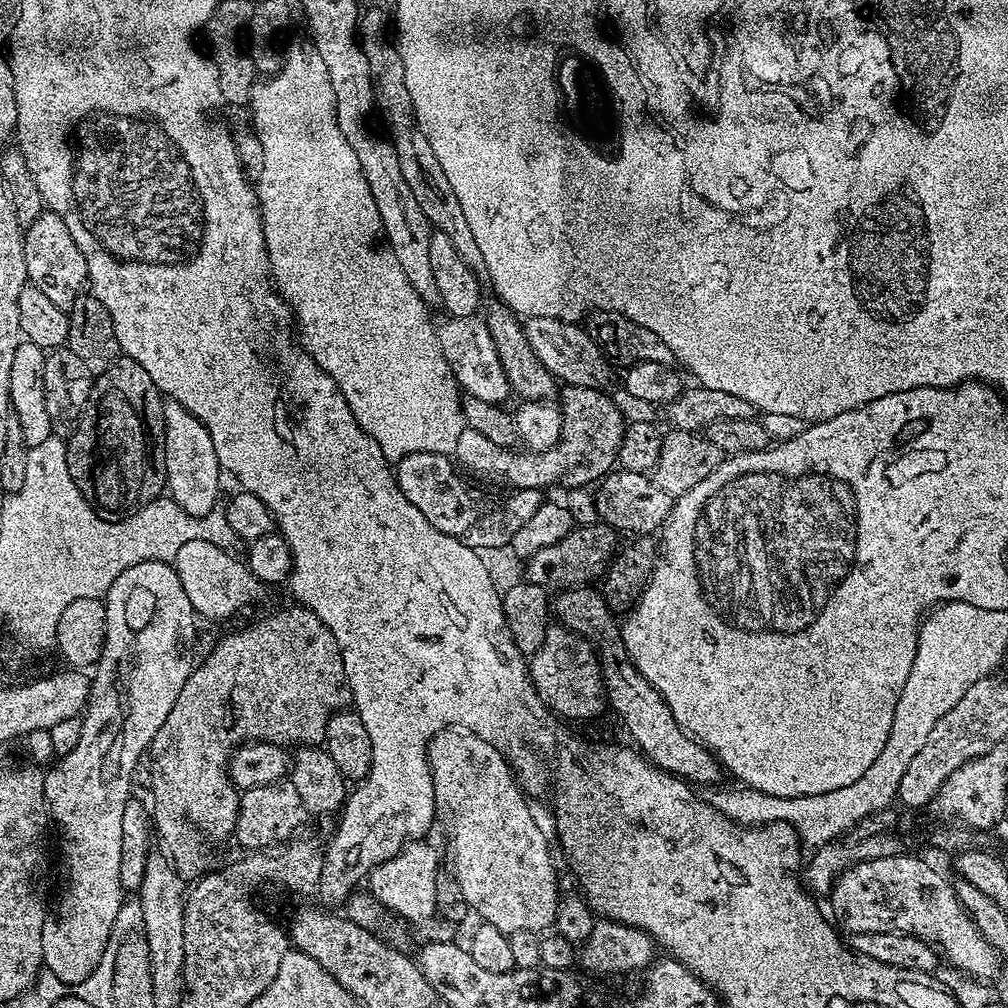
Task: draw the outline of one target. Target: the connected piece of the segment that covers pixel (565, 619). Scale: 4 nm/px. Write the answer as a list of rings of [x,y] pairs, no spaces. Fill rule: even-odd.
[[[592,586],[570,588],[559,593],[560,596],[551,601],[550,608],[561,625],[578,632],[594,641],[594,647],[600,658],[602,669],[602,683],[606,693],[606,704],[609,709],[616,711],[618,719],[624,723],[626,731],[632,735],[631,743],[651,763],[664,772],[671,772],[689,785],[704,784],[716,786],[721,783],[720,772],[722,765],[709,748],[705,748],[695,736],[688,735],[674,718],[670,706],[642,678],[642,674],[628,659],[628,651],[624,649],[624,642],[620,639],[620,630],[614,613],[604,601],[603,591]]]

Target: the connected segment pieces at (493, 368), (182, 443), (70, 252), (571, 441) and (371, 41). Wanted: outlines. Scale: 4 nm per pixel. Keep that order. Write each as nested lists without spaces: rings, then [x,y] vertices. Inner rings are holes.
[[[467,316],[460,319],[449,317],[444,320],[442,323],[439,321],[435,327],[437,340],[461,391],[467,396],[491,404],[505,403],[504,400],[512,391],[483,317]]]
[[[170,400],[163,408],[163,457],[166,461],[165,487],[169,497],[192,517],[202,518],[215,511],[217,507],[218,494],[220,492],[220,476],[222,469],[217,461],[217,454],[214,451],[214,442],[211,441],[210,432],[206,430],[200,419],[190,414],[180,403]]]
[[[44,210],[33,223],[27,225],[24,249],[29,283],[40,289],[54,306],[69,311],[73,302],[81,295],[82,286],[87,285],[88,271],[86,260],[66,229],[66,224],[53,212]]]
[[[565,384],[558,392],[560,410],[560,441],[545,452],[509,451],[494,446],[494,442],[479,439],[475,430],[465,426],[458,437],[454,460],[465,473],[473,472],[492,484],[509,484],[509,489],[530,490],[548,487],[557,480],[565,489],[583,489],[592,486],[613,471],[620,455],[626,421],[611,395],[598,388],[583,388]]]
[[[372,8],[361,15],[358,20],[358,39],[362,54],[366,54],[366,62],[370,62],[370,82],[376,95],[374,108],[388,127],[387,139],[391,141],[398,153],[398,162],[402,166],[402,175],[406,178],[410,190],[414,190],[414,198],[418,206],[422,206],[422,214],[432,223],[435,231],[446,234],[458,254],[462,254],[462,262],[474,270],[474,274],[484,278],[488,275],[486,258],[482,258],[482,250],[478,250],[478,242],[470,231],[470,222],[466,222],[466,214],[450,187],[442,166],[438,162],[438,154],[430,147],[430,138],[422,134],[416,125],[414,102],[410,98],[410,90],[406,90],[406,66],[402,66],[402,54],[396,47],[393,37],[388,37],[384,27],[390,24],[390,16],[380,8]]]

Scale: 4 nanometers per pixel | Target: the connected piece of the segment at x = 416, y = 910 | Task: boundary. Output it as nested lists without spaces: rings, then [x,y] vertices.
[[[413,842],[408,844],[397,856],[373,868],[366,877],[366,884],[372,887],[373,893],[371,892],[371,895],[385,909],[390,908],[414,924],[435,916],[438,912],[436,882],[441,875],[440,856],[436,853],[435,846],[428,843]]]

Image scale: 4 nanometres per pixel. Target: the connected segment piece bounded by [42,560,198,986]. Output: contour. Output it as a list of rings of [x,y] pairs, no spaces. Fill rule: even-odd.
[[[143,560],[138,566],[130,566],[114,578],[110,586],[108,595],[103,597],[105,606],[105,642],[104,649],[101,650],[100,660],[94,665],[94,679],[91,681],[91,693],[88,697],[87,708],[82,713],[82,739],[78,741],[78,746],[70,750],[70,754],[59,757],[57,766],[52,766],[44,772],[44,801],[48,804],[48,814],[53,825],[60,827],[60,836],[64,841],[60,844],[60,856],[64,859],[64,893],[60,896],[60,901],[54,904],[54,911],[44,921],[42,926],[42,958],[44,968],[53,972],[65,986],[79,986],[90,973],[98,966],[98,962],[104,957],[104,952],[110,947],[116,930],[116,919],[118,910],[126,902],[126,893],[118,878],[120,859],[122,859],[122,822],[128,812],[128,802],[133,795],[132,775],[136,772],[136,767],[140,764],[140,759],[145,759],[146,753],[151,749],[154,734],[158,734],[158,726],[166,722],[166,714],[170,714],[170,709],[174,702],[178,702],[178,694],[182,694],[182,686],[186,686],[189,674],[194,667],[192,660],[192,647],[196,644],[196,622],[198,615],[192,608],[189,598],[186,598],[186,590],[183,589],[182,582],[179,581],[179,574],[175,567],[167,560]]]

